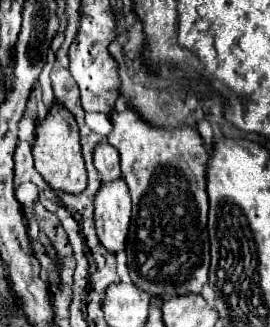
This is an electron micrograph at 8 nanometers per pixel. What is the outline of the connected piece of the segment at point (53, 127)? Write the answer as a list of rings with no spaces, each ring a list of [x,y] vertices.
[[[54,103],[48,109],[48,115],[38,123],[36,137],[32,143],[34,167],[46,179],[46,183],[54,189],[68,191],[68,193],[82,193],[86,187],[86,167],[80,151],[80,137],[78,137],[78,123],[72,113],[66,111],[64,105]]]

